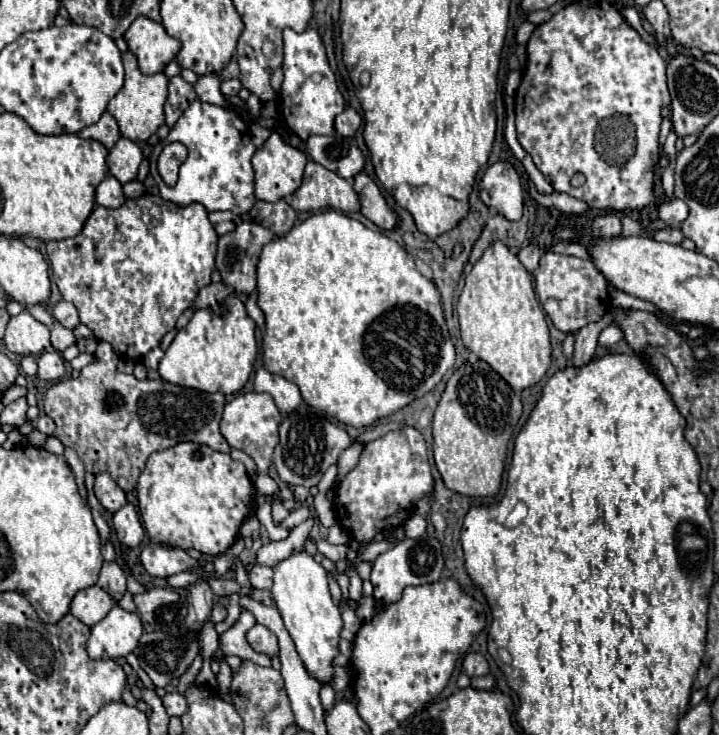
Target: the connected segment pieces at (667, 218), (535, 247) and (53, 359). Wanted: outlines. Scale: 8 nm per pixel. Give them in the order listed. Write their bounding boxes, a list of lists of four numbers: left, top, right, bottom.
[[657,198,687,226],[519,244,545,272],[37,352,65,382]]

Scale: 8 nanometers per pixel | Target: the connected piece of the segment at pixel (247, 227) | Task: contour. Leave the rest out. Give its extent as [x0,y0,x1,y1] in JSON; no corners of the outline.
[215,222,275,294]

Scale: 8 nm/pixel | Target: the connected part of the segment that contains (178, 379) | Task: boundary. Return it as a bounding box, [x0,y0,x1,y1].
[159,296,257,394]

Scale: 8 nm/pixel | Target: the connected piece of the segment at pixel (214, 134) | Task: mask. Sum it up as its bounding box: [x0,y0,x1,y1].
[149,100,256,214]

